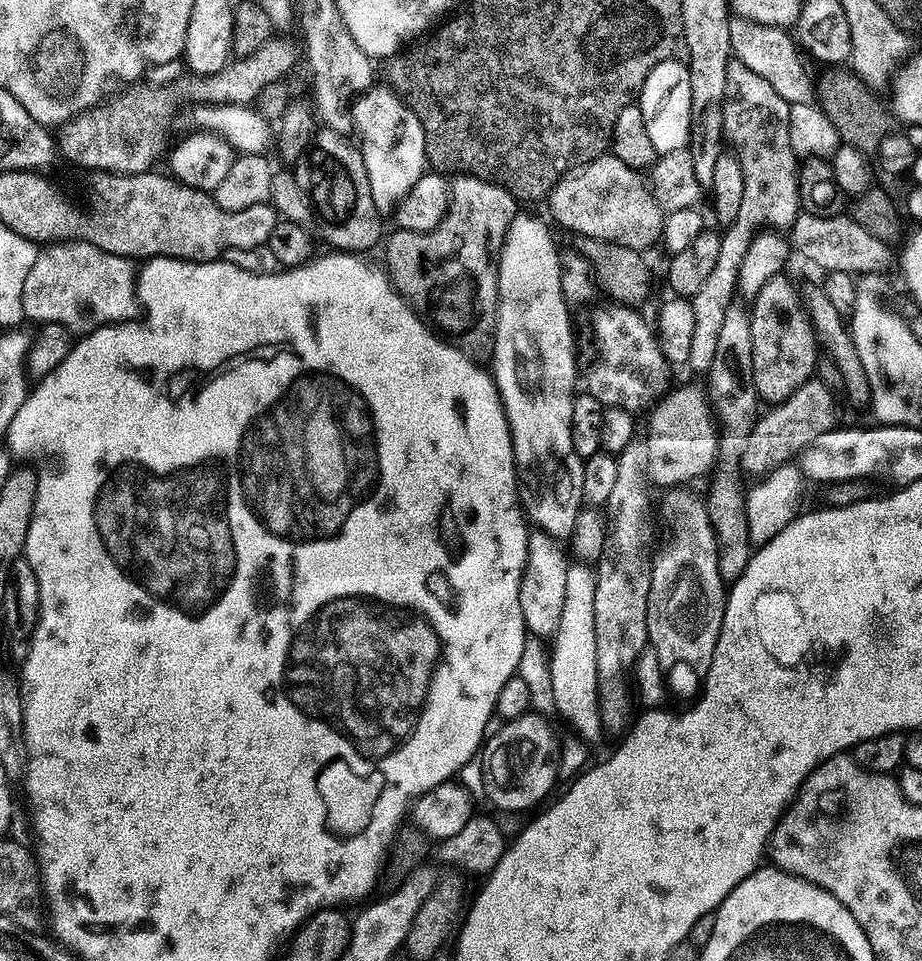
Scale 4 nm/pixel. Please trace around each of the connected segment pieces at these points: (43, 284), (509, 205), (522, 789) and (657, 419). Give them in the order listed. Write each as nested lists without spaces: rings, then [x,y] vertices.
[[[81,240],[53,242],[37,251],[36,261],[26,274],[26,286],[22,286],[22,306],[29,321],[40,320],[44,324],[60,324],[73,334],[87,334],[106,324],[123,324],[137,315],[137,269],[132,269],[133,261],[126,256],[110,254],[93,244]]]
[[[461,175],[450,184],[448,215],[432,232],[405,232],[396,230],[388,240],[384,260],[388,263],[386,275],[396,291],[429,328],[442,334],[471,360],[488,362],[496,341],[496,311],[500,305],[498,294],[498,253],[504,244],[510,222],[516,217],[518,201],[498,184],[490,184],[477,176]]]
[[[525,714],[501,723],[501,728],[487,737],[482,751],[489,776],[488,796],[500,810],[520,814],[523,808],[532,808],[539,800],[549,799],[548,791],[556,784],[556,772],[561,771],[562,745],[547,722],[543,715]]]
[[[684,384],[681,388],[673,387],[671,391],[660,397],[658,403],[647,413],[648,432],[648,467],[646,476],[653,485],[661,484],[664,490],[672,490],[684,486],[687,480],[696,480],[699,476],[707,477],[713,471],[718,451],[718,424],[714,419],[712,405],[708,402],[705,389],[695,388],[692,384]]]

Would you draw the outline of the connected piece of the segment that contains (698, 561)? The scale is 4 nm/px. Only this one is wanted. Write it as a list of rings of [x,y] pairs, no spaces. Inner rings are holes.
[[[688,490],[667,493],[673,536],[668,540],[668,549],[657,556],[655,553],[652,560],[646,626],[654,654],[662,654],[664,648],[674,648],[676,661],[706,670],[714,658],[714,646],[722,630],[728,593],[726,582],[718,570],[718,545],[708,517],[707,503],[694,493],[684,491]]]

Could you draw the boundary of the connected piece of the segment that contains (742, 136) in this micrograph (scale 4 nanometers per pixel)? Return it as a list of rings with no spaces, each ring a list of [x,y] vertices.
[[[739,58],[728,62],[726,94],[722,110],[723,139],[732,143],[731,151],[740,159],[746,191],[738,218],[723,229],[718,246],[718,262],[698,294],[691,296],[694,306],[694,334],[690,337],[687,367],[707,374],[718,347],[718,334],[726,322],[726,310],[737,299],[738,274],[751,242],[761,230],[788,230],[802,213],[800,176],[796,173],[798,157],[790,142],[790,105],[749,64]]]

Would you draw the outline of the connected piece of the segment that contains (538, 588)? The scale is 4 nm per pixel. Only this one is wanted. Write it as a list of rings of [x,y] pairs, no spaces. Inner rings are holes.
[[[543,530],[529,533],[527,544],[527,566],[524,567],[522,582],[519,586],[519,601],[522,607],[525,629],[535,637],[550,638],[555,635],[558,623],[561,622],[563,603],[566,598],[566,570],[570,567],[567,553],[560,548],[561,544]]]

